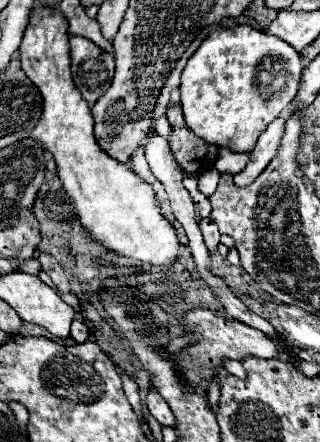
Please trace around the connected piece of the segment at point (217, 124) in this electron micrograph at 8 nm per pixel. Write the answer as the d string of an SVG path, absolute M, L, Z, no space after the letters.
M250 24L218 30L204 38L200 48L190 56L184 72L182 72L182 108L184 120L194 134L210 144L230 148L234 152L252 152L258 136L268 128L268 122L276 120L280 112L294 100L298 92L298 82L302 74L300 54L286 44L284 40L264 34Z

